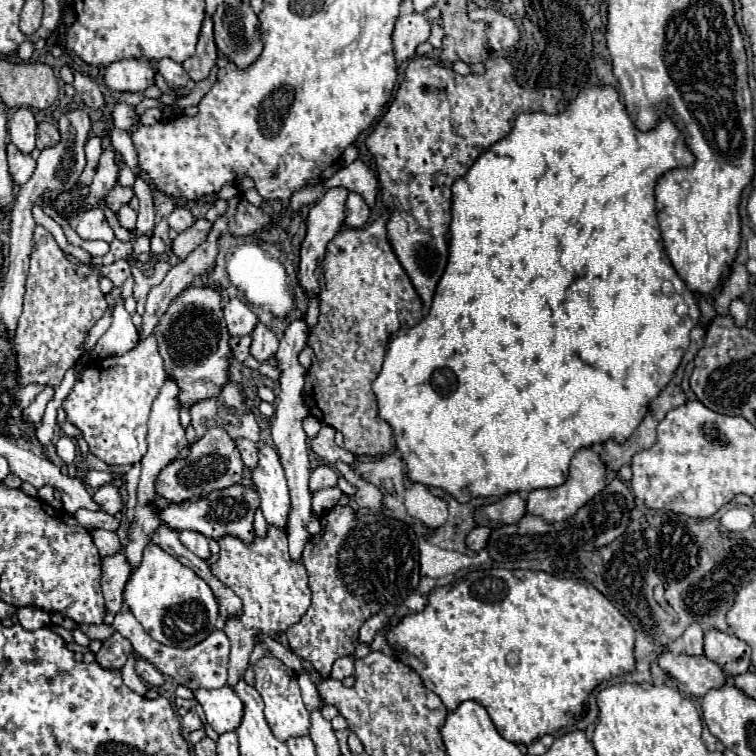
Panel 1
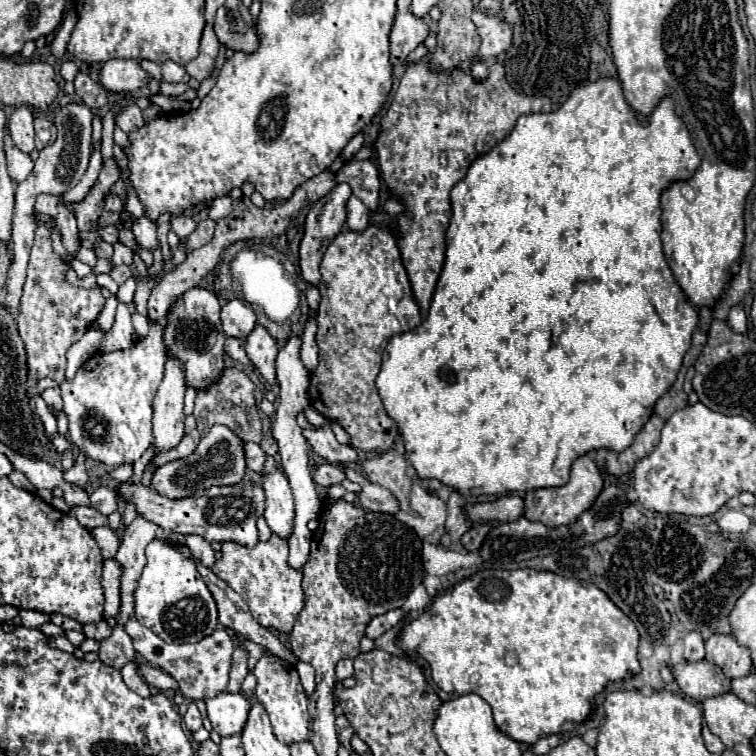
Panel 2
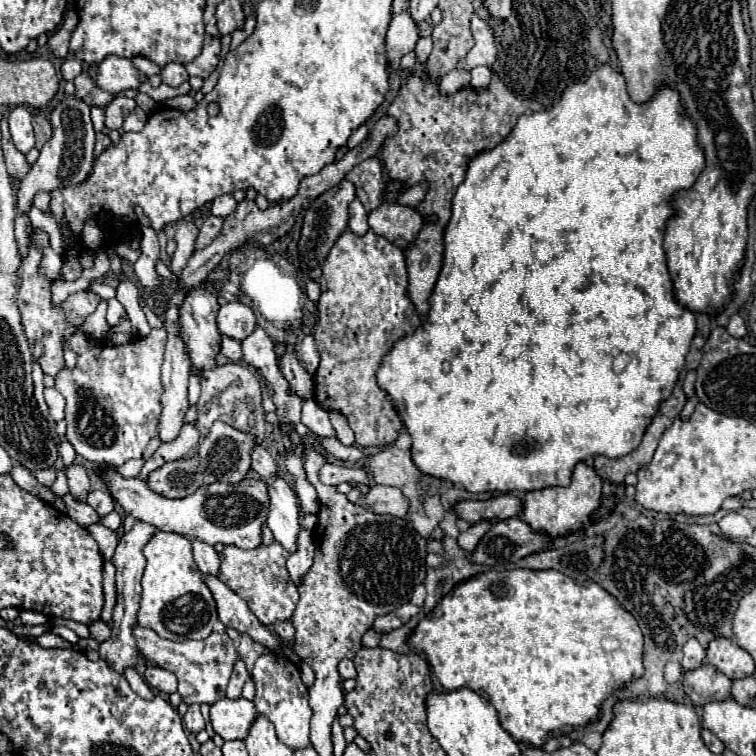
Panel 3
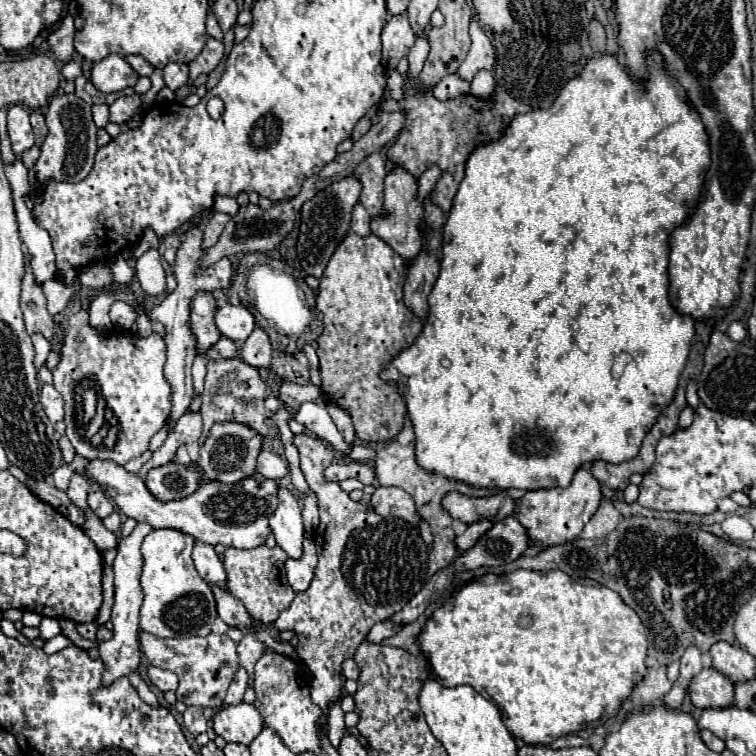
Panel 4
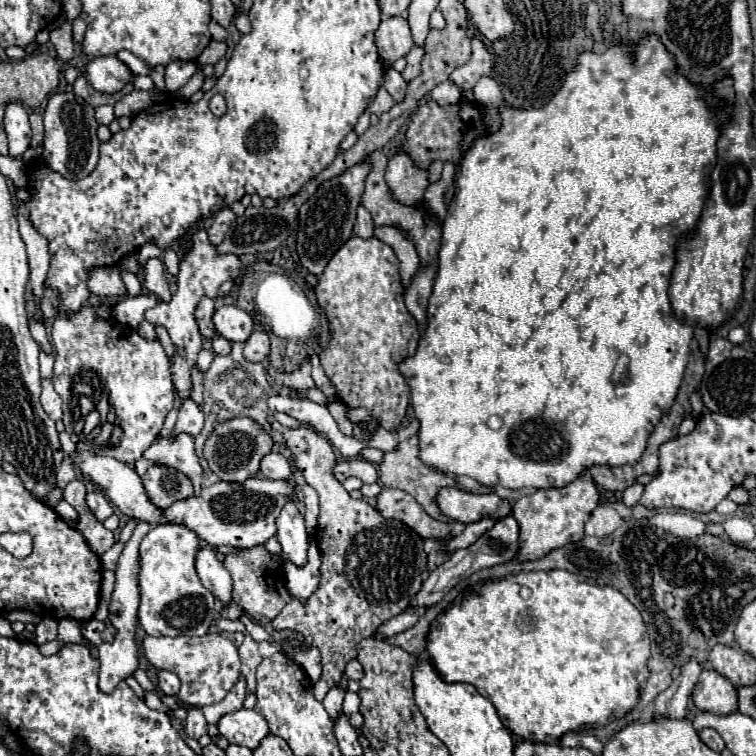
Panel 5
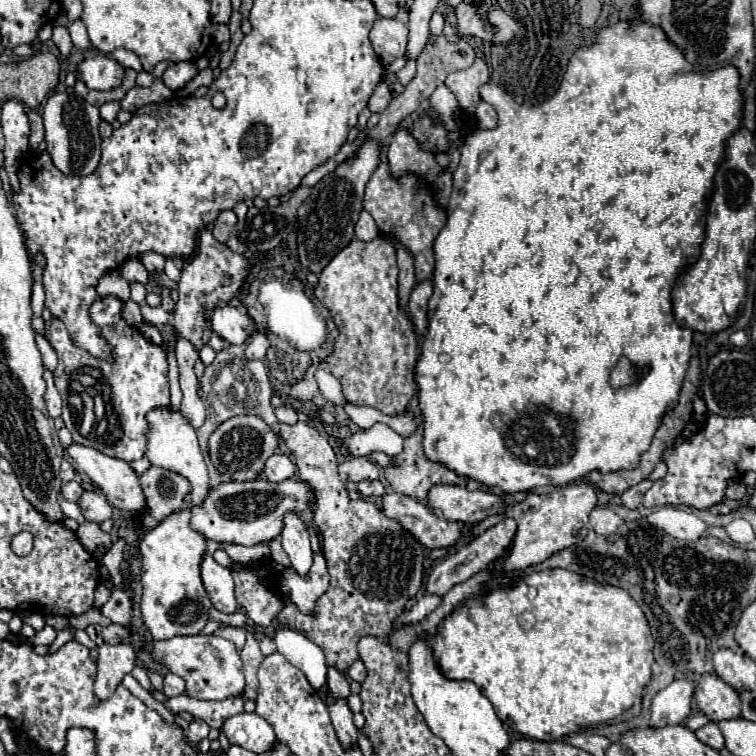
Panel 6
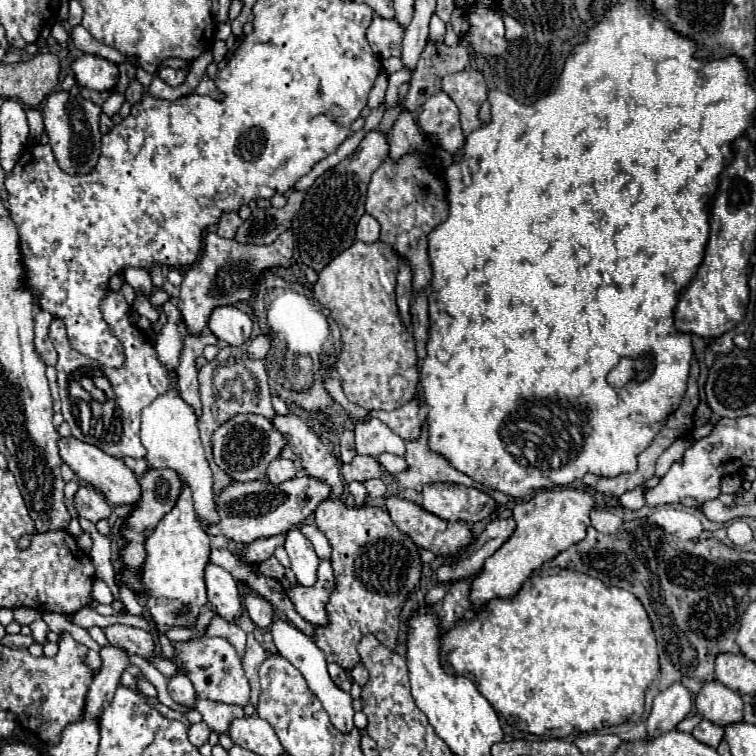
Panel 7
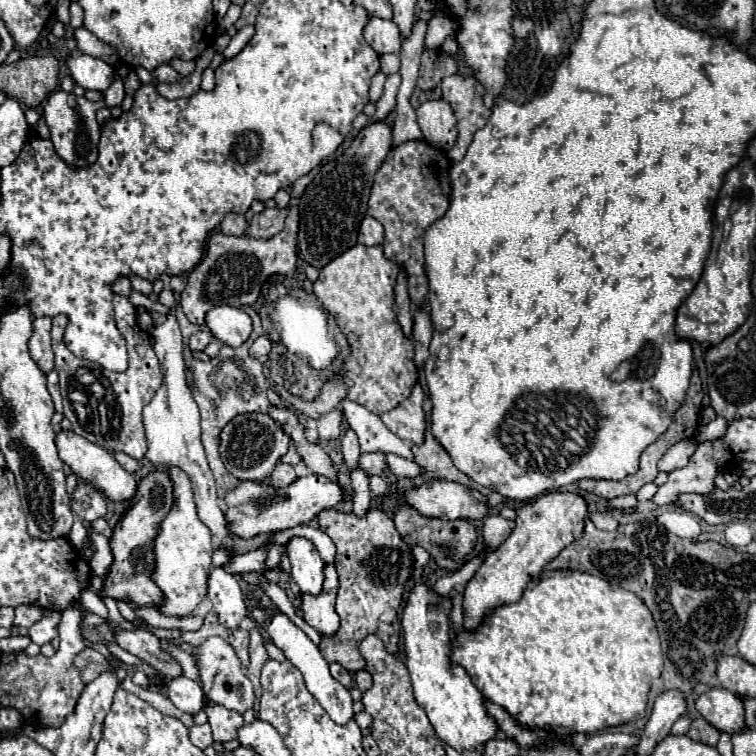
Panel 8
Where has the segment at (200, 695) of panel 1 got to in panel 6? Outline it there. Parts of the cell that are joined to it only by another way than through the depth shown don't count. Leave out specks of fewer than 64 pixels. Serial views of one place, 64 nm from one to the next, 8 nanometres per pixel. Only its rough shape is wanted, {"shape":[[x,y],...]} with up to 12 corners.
{"shape":[[254,712],[224,722],[230,744],[256,754],[276,744],[272,726]]}

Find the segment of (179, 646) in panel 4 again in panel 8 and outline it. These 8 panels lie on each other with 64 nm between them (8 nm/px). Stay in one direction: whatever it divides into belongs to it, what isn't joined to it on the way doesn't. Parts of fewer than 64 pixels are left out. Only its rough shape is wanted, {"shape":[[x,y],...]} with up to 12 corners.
{"shape":[[228,642],[196,648],[202,690],[240,714],[254,706],[252,682]]}

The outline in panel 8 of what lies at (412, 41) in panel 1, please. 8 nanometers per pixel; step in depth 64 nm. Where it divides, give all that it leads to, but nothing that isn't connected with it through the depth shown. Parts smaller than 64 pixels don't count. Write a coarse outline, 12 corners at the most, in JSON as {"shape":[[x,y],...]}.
{"shape":[[370,16],[364,38],[378,54],[400,52],[392,20]]}

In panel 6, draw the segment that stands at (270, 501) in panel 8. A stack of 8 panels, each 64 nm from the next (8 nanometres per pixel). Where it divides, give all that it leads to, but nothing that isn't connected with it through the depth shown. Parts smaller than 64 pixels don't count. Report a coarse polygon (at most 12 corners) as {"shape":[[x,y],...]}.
{"shape":[[224,482],[190,524],[208,540],[276,538],[284,514],[310,508],[310,484]]}

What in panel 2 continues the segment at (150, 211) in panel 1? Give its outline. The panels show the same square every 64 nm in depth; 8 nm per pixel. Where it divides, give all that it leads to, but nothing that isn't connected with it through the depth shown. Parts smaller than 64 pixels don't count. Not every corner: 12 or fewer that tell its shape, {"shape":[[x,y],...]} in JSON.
{"shape":[[150,218],[134,220],[132,232],[140,248],[158,246],[156,224]]}

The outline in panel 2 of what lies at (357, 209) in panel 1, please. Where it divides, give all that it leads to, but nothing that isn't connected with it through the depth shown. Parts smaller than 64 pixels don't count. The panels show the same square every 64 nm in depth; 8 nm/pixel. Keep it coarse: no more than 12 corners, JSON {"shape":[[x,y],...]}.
{"shape":[[356,196],[348,200],[348,228],[364,232],[370,210]]}

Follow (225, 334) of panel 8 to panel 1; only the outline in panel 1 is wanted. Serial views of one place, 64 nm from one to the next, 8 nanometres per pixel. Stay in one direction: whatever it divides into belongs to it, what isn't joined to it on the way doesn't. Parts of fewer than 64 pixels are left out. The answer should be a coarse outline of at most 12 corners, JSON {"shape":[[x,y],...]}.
{"shape":[[240,298],[224,306],[230,336],[252,334],[256,314]]}

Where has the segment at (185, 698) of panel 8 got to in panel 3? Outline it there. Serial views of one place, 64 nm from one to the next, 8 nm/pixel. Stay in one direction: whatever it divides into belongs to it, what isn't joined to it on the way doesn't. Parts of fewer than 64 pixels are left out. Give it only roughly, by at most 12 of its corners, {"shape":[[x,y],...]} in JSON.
{"shape":[[148,666],[144,676],[164,694],[176,692],[176,676],[164,668]]}

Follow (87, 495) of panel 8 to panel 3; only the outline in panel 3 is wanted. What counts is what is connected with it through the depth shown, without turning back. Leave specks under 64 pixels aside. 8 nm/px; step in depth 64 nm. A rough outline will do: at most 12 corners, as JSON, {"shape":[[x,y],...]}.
{"shape":[[92,490],[88,504],[106,516],[114,510],[108,490]]}

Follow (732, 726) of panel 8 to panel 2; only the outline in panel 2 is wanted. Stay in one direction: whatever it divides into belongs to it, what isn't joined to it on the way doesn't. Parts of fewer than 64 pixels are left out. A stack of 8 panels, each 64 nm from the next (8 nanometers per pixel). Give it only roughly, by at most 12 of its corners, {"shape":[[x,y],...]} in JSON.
{"shape":[[680,662],[682,692],[702,702],[726,694],[730,680],[718,666]]}

